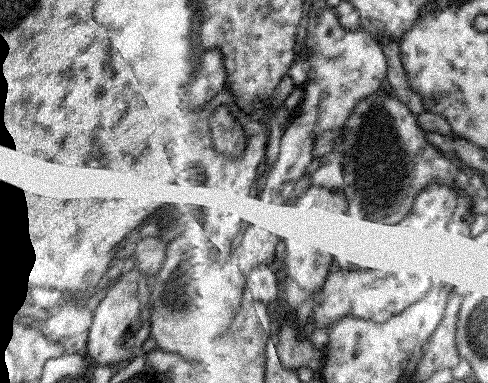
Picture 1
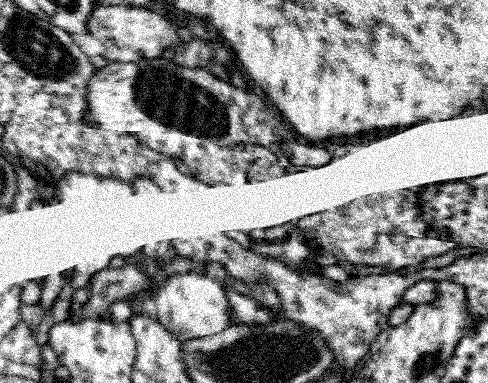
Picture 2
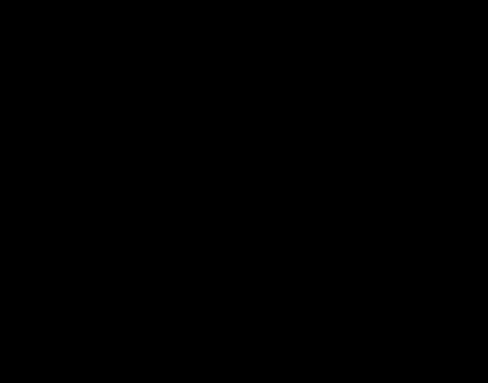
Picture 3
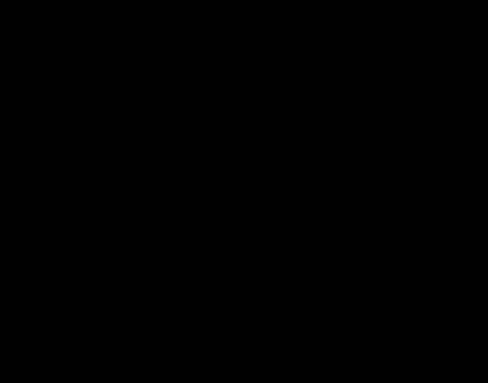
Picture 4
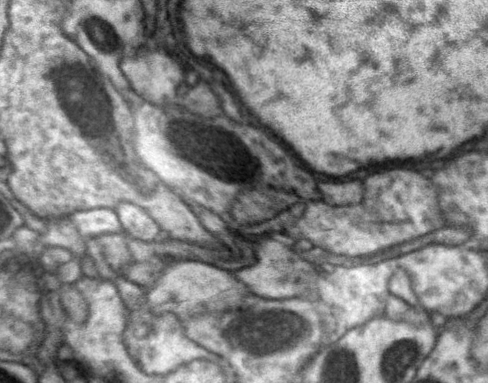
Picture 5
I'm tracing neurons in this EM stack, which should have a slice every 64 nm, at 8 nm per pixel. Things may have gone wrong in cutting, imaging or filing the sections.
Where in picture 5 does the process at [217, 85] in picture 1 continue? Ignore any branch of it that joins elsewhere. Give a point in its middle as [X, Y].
[341, 195]

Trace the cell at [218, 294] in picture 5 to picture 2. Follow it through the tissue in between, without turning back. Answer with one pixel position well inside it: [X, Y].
[193, 307]

